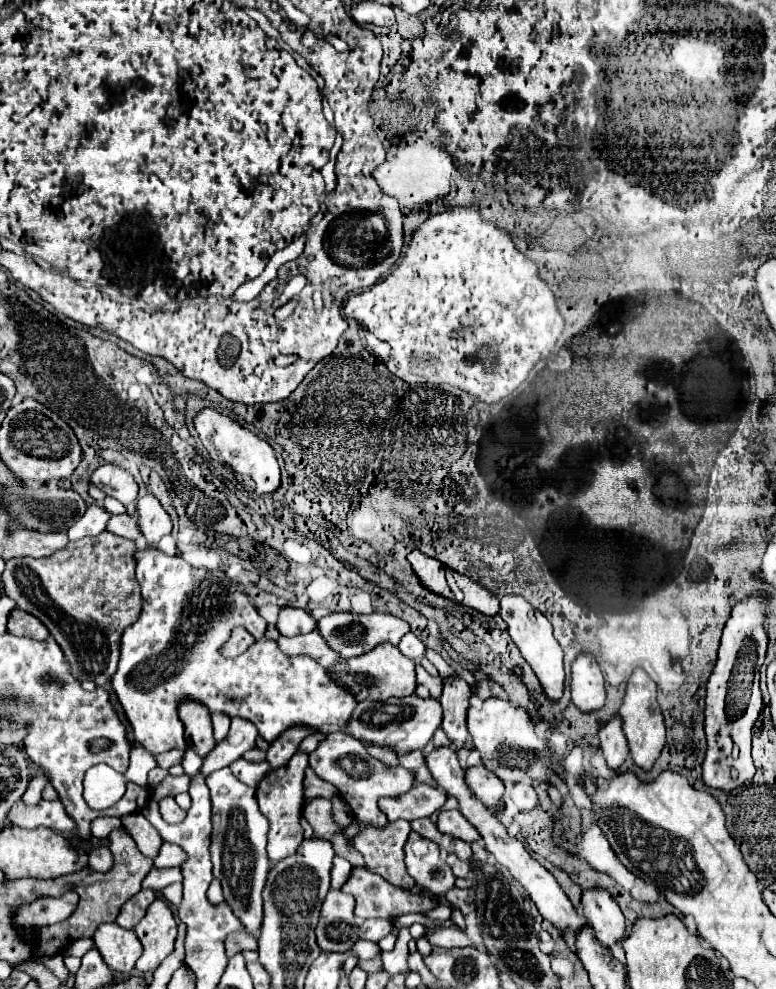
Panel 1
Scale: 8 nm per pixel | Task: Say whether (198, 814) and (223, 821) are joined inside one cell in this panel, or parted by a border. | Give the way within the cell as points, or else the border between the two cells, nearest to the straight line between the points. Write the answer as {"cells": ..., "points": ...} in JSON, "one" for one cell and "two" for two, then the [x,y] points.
{"cells":"two","points":[[205,779],[207,787],[210,791],[211,798],[211,823],[213,824],[213,835],[209,845],[209,849],[210,860],[213,866],[213,878]]}

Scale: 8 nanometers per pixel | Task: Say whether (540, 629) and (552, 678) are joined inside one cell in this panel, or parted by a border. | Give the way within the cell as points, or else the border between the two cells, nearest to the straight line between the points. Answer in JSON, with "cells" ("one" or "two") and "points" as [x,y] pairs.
{"cells":"one","points":[[548,654]]}

